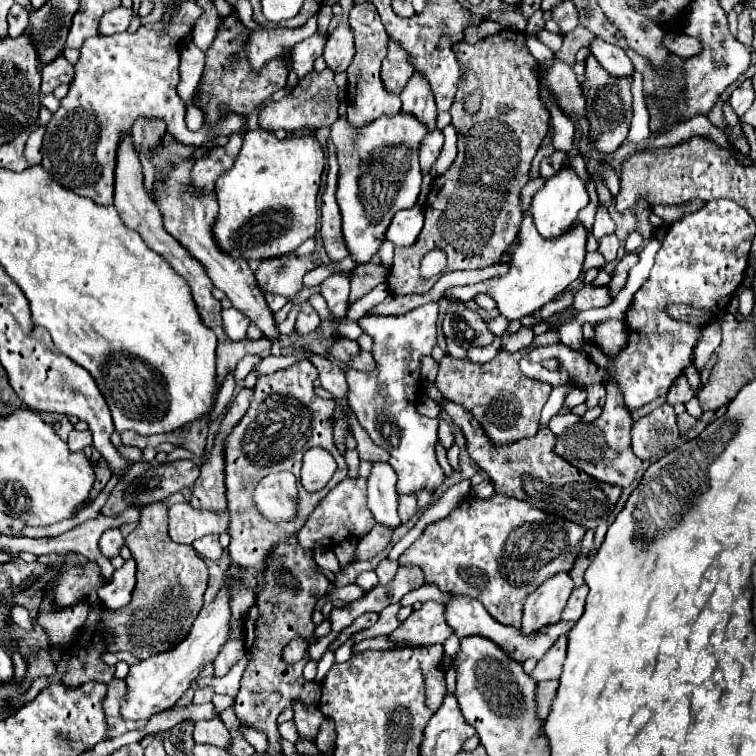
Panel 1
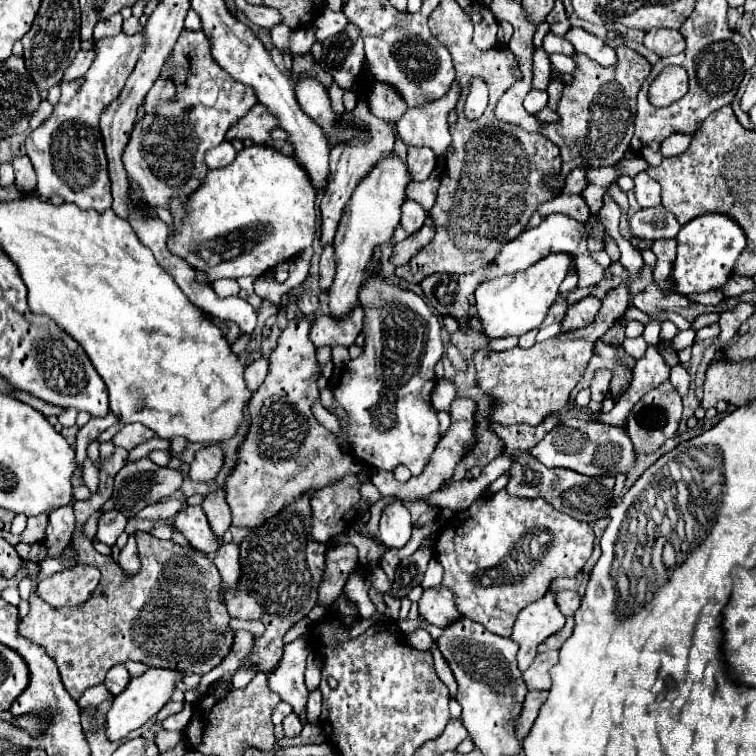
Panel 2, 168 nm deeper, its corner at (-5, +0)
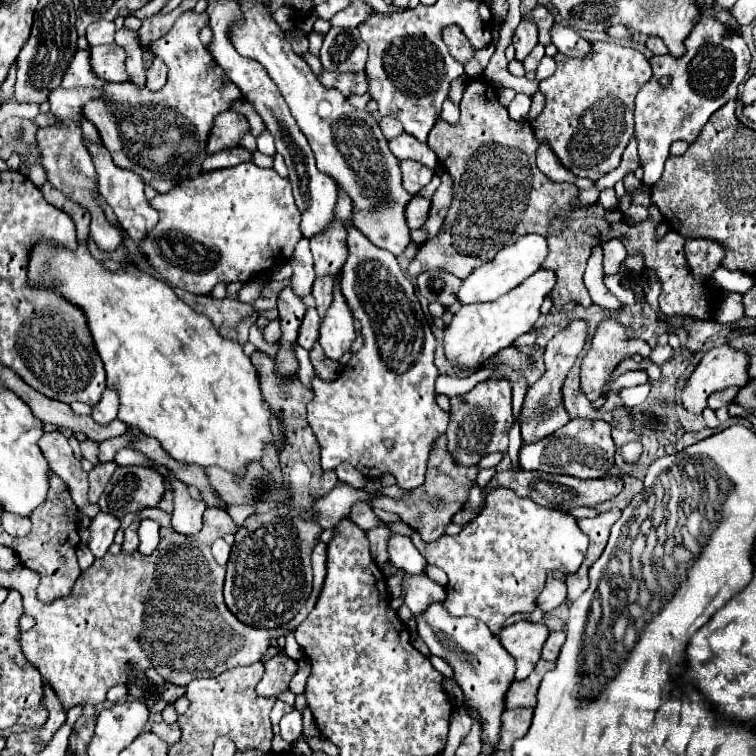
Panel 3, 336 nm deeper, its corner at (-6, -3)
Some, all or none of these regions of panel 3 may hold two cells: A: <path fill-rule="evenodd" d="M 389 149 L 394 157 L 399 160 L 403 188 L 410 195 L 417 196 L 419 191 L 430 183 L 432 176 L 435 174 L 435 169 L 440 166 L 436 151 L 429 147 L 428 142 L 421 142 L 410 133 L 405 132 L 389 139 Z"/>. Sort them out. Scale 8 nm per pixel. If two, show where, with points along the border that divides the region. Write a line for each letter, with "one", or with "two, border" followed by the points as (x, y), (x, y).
A: two, border (399, 161), (405, 158), (412, 158), (419, 160), (434, 170)

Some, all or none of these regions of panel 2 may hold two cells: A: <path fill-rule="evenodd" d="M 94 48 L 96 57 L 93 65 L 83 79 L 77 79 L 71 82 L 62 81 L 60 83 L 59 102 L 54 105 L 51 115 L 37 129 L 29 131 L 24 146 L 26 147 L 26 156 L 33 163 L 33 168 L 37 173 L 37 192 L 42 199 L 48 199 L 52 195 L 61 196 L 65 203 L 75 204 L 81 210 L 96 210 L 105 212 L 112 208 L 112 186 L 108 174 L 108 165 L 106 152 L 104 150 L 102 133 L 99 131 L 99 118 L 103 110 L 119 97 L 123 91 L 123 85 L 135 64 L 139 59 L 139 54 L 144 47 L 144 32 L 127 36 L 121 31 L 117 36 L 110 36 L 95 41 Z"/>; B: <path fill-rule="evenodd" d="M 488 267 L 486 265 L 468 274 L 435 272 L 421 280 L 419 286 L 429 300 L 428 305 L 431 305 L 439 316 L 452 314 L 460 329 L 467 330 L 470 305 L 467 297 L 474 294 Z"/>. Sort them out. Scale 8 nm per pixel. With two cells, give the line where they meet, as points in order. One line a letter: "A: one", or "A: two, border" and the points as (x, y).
A: one
B: one

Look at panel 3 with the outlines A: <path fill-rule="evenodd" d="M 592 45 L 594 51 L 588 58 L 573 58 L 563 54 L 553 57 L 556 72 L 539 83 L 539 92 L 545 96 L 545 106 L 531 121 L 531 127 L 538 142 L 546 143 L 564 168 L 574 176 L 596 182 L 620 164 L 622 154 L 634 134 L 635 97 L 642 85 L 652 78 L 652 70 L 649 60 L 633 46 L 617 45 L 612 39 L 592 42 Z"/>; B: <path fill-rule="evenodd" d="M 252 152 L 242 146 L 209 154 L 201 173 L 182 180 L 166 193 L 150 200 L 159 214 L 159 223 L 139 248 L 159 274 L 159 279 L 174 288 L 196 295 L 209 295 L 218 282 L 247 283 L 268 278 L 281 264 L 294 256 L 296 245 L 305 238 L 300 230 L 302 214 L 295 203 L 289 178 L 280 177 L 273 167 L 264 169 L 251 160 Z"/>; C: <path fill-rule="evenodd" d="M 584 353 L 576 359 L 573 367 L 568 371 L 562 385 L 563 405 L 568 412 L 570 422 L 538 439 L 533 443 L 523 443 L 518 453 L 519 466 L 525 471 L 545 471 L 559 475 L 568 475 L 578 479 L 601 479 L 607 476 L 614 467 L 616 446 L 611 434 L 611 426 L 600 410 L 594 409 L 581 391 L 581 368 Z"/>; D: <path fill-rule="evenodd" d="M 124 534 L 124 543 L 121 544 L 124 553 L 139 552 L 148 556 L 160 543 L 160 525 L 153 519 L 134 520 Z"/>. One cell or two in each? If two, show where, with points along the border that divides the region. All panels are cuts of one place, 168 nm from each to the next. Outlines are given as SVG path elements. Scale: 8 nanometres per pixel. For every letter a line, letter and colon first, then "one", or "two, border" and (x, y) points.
A: one
B: two, border (251, 160), (226, 168), (201, 172)
C: two, border (604, 418), (576, 417), (571, 420)
D: two, border (140, 521), (137, 529), (137, 551)

